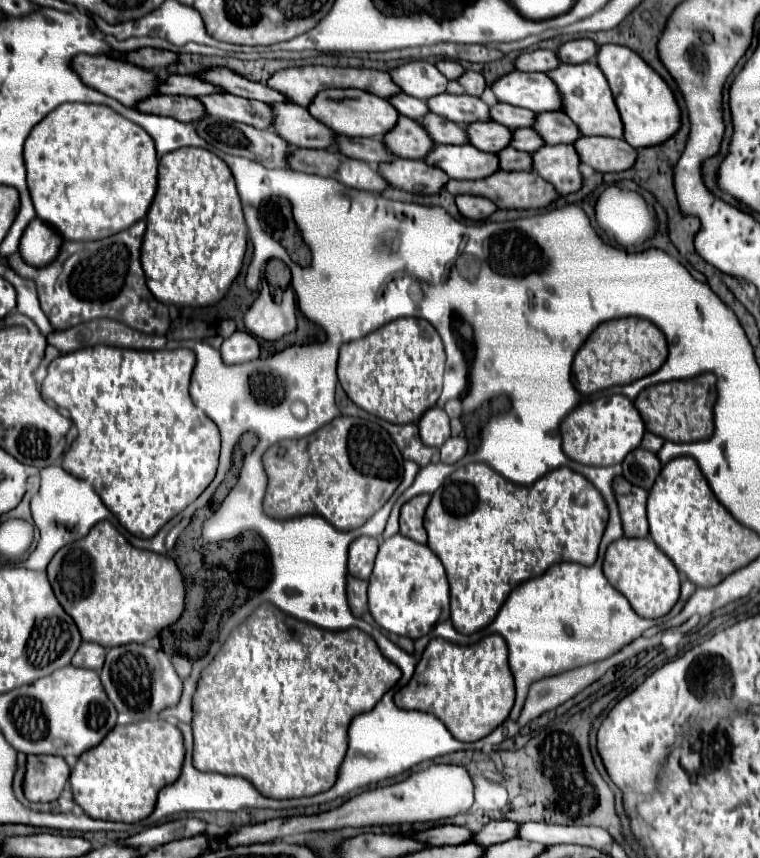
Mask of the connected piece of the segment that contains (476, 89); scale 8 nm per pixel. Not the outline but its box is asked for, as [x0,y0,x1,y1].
[446,71,486,97]

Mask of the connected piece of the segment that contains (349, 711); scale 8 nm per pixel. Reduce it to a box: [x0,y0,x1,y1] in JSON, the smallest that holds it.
[192,603,400,799]

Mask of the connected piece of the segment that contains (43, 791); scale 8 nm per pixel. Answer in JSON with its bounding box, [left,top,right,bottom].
[24,755,70,801]

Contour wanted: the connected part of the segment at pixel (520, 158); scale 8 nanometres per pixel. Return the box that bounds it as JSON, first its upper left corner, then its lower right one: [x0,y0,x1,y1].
[498,147,530,171]

